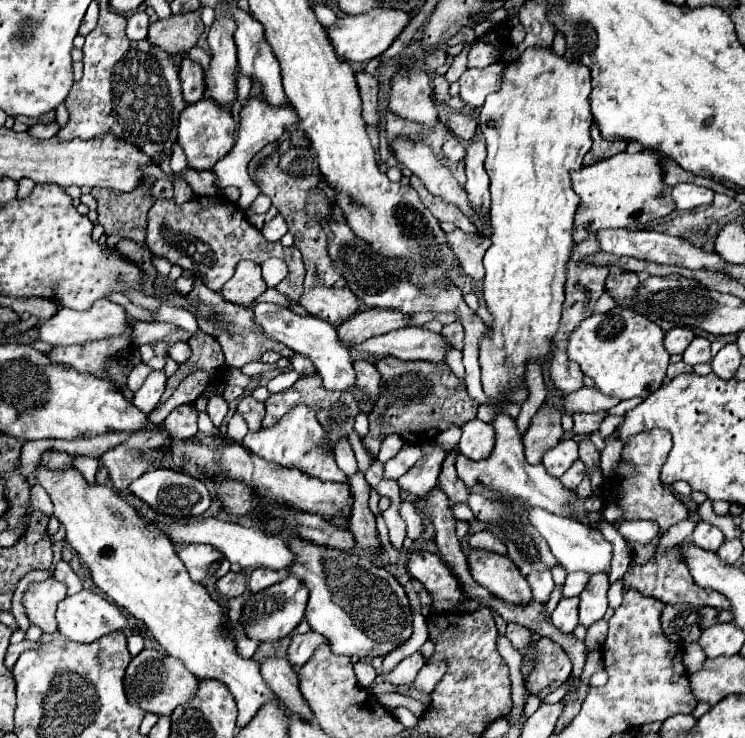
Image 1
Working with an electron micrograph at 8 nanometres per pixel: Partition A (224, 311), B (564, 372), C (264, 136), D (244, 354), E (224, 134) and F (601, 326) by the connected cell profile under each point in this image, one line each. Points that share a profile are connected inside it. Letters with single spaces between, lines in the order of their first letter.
A D
B
C
E
F

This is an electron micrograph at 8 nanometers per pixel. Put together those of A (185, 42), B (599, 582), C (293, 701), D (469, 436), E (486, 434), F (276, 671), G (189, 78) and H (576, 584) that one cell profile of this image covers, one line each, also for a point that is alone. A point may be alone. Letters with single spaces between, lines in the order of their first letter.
A
B
C F
D E
G
H

